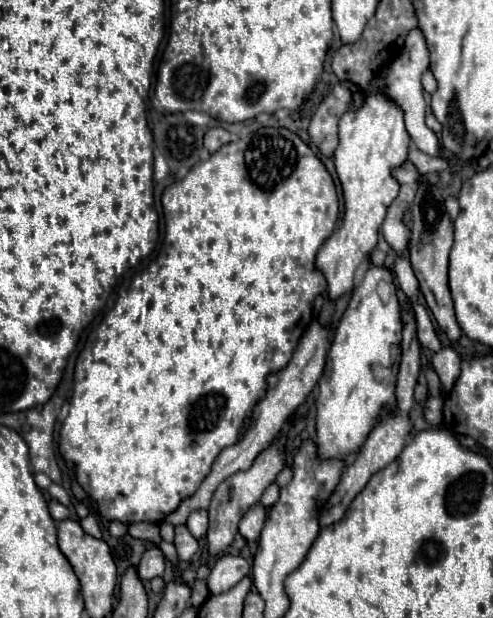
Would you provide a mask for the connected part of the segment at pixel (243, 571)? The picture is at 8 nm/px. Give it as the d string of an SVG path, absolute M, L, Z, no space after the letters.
M223 555L215 561L215 565L213 565L211 573L207 575L205 583L207 583L209 593L217 595L217 593L229 591L245 575L249 575L249 563L243 557Z

